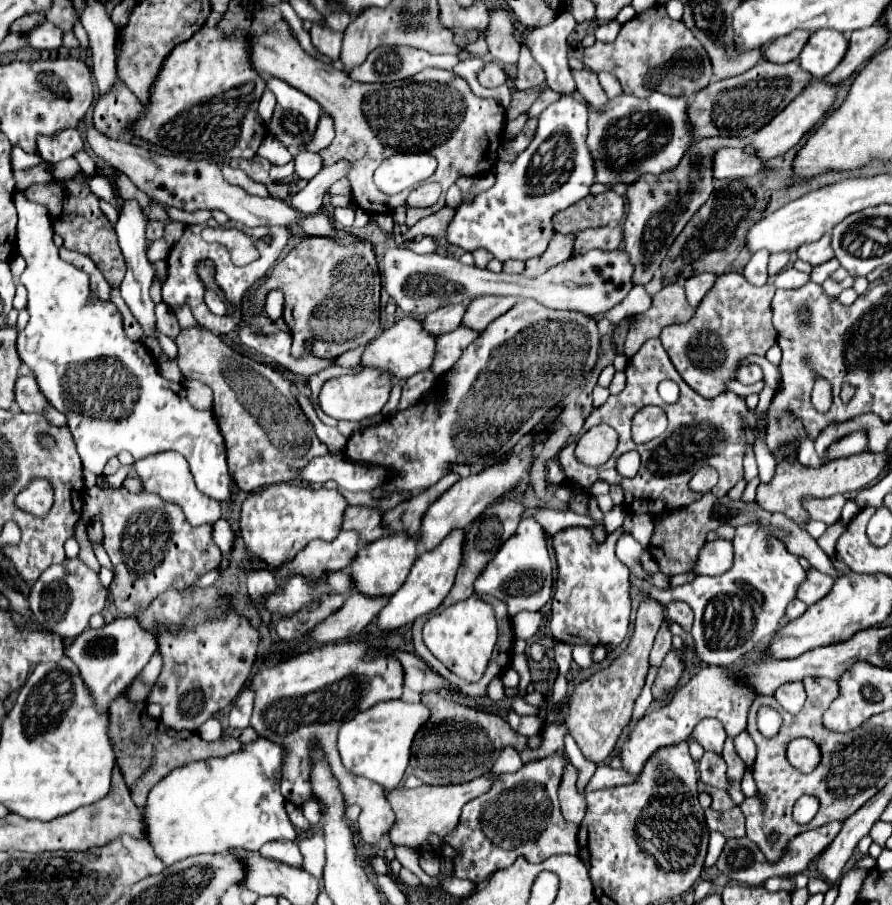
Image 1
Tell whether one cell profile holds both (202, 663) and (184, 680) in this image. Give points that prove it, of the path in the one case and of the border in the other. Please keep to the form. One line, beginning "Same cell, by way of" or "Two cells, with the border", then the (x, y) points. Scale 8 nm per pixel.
Same cell, by way of (196, 672)

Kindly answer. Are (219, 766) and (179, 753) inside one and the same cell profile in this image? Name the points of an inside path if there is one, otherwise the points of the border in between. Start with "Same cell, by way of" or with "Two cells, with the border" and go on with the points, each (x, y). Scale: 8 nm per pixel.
Two cells, with the border (165, 777), (173, 772), (174, 769), (190, 764), (192, 761), (226, 756), (241, 749)

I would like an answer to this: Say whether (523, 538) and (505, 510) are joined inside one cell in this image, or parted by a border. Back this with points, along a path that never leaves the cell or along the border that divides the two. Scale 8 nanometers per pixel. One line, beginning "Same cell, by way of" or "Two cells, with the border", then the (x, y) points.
Two cells, with the border (475, 592), (474, 583), (476, 579), (486, 569), (486, 565), (494, 559), (500, 547), (516, 533), (520, 519), (527, 512)

